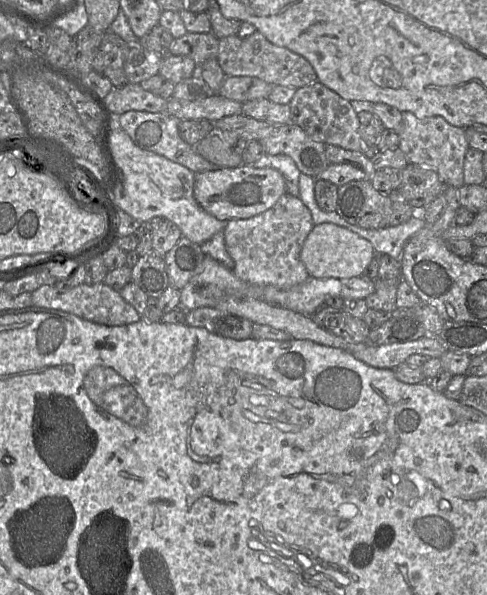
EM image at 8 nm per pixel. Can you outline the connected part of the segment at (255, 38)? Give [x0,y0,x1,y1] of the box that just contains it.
[217,30,317,88]

